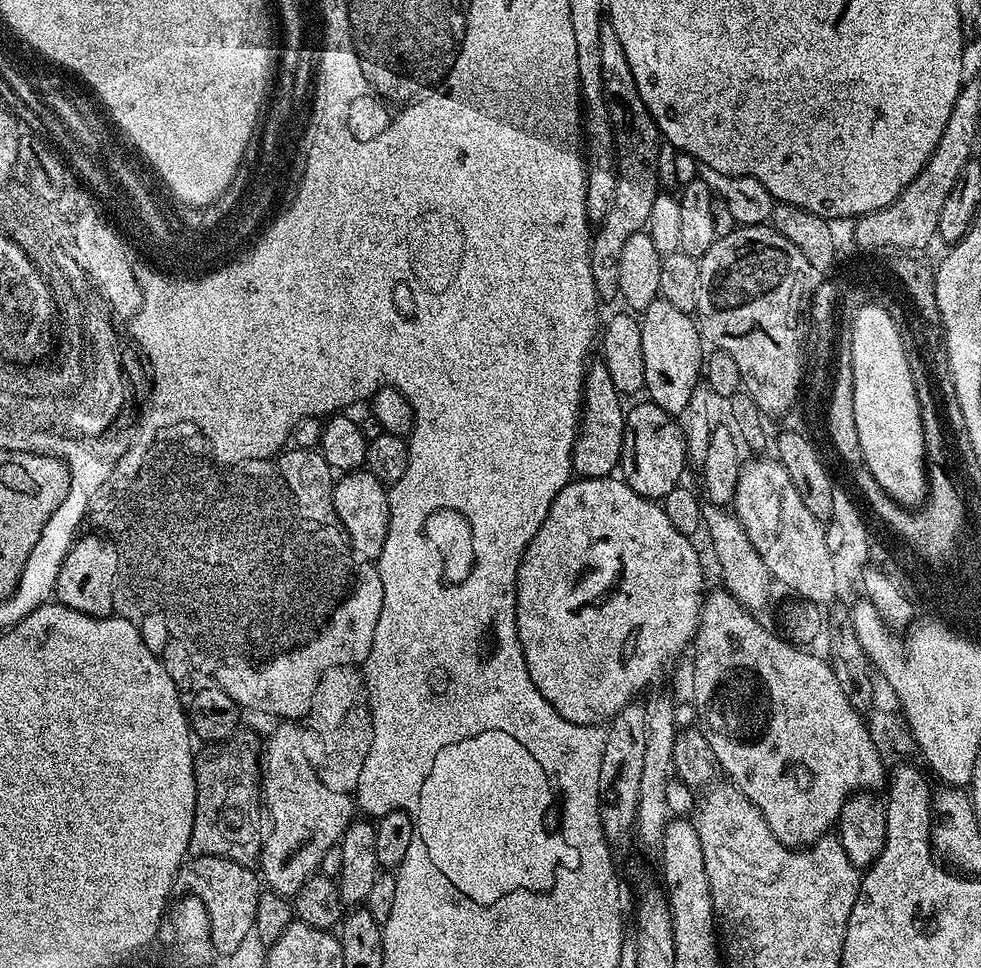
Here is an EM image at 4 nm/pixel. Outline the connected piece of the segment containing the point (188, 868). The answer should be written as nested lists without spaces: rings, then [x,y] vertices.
[[[192,856],[185,859],[176,872],[175,891],[180,894],[200,892],[208,912],[212,912],[212,936],[220,948],[241,947],[247,936],[253,935],[254,910],[258,910],[258,898],[262,880],[253,869],[239,859],[226,856]]]

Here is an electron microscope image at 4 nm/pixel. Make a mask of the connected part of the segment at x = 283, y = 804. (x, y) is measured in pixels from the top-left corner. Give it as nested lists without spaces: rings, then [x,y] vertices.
[[[280,722],[277,728],[262,744],[262,765],[274,776],[288,774],[288,792],[298,798],[286,798],[273,781],[268,786],[268,797],[263,803],[269,824],[263,837],[258,872],[263,883],[273,892],[292,898],[310,877],[319,873],[320,863],[328,856],[328,851],[340,844],[344,835],[354,823],[358,808],[353,797],[346,792],[330,790],[315,772],[307,758],[306,736],[300,733],[300,724]]]

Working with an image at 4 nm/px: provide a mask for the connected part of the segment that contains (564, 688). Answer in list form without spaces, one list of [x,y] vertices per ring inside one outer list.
[[[615,475],[589,480],[576,478],[557,494],[540,529],[526,545],[524,557],[518,566],[516,612],[518,638],[522,646],[522,654],[526,658],[526,670],[530,670],[530,678],[542,694],[542,698],[546,698],[546,702],[550,702],[550,706],[554,706],[554,710],[558,710],[562,718],[575,724],[604,726],[645,691],[642,681],[634,680],[638,678],[630,678],[633,675],[632,665],[630,664],[629,668],[623,668],[623,663],[620,661],[625,644],[633,645],[631,654],[635,658],[653,666],[659,666],[671,660],[671,657],[684,646],[684,641],[688,640],[688,636],[692,635],[692,630],[696,626],[696,612],[699,608],[700,574],[697,565],[702,561],[702,556],[700,552],[693,554],[694,547],[696,544],[690,537],[679,532],[670,523],[670,518],[666,518],[663,507],[657,501],[648,500],[645,496],[639,496],[634,490],[630,490],[630,486],[623,478],[617,478]]]

